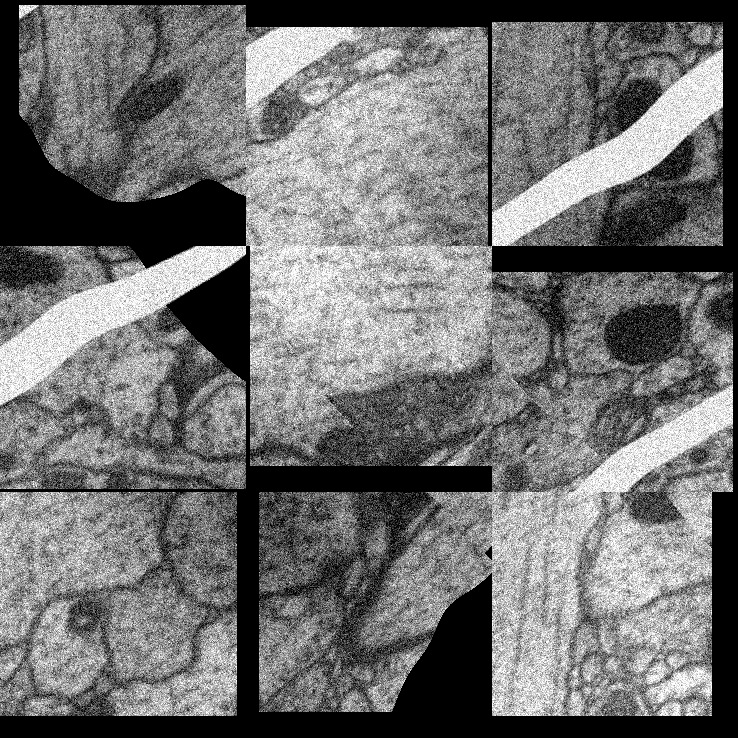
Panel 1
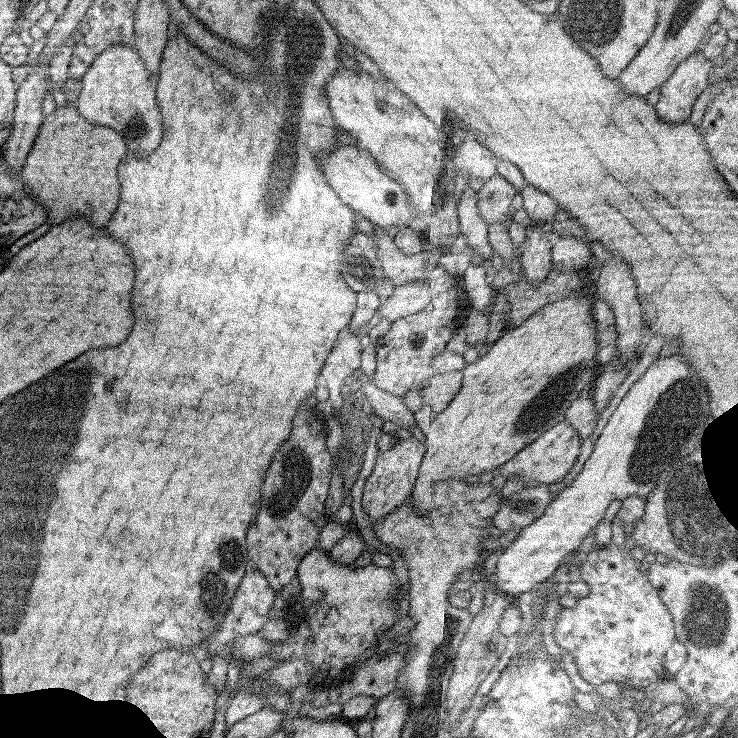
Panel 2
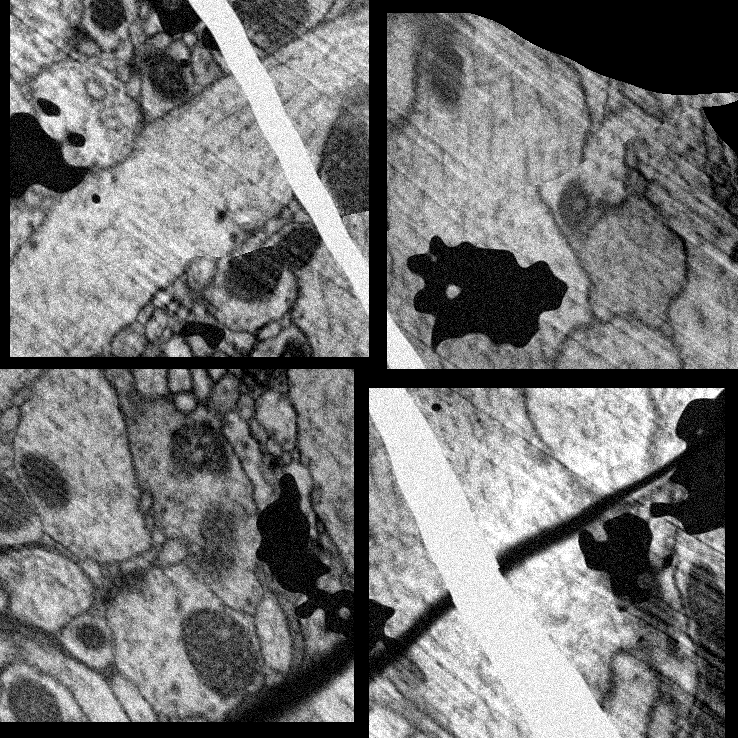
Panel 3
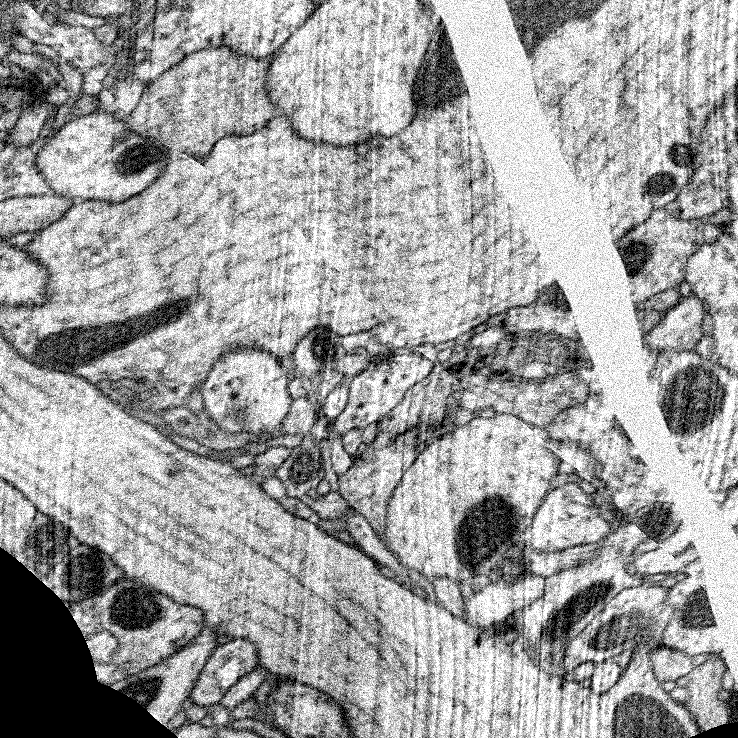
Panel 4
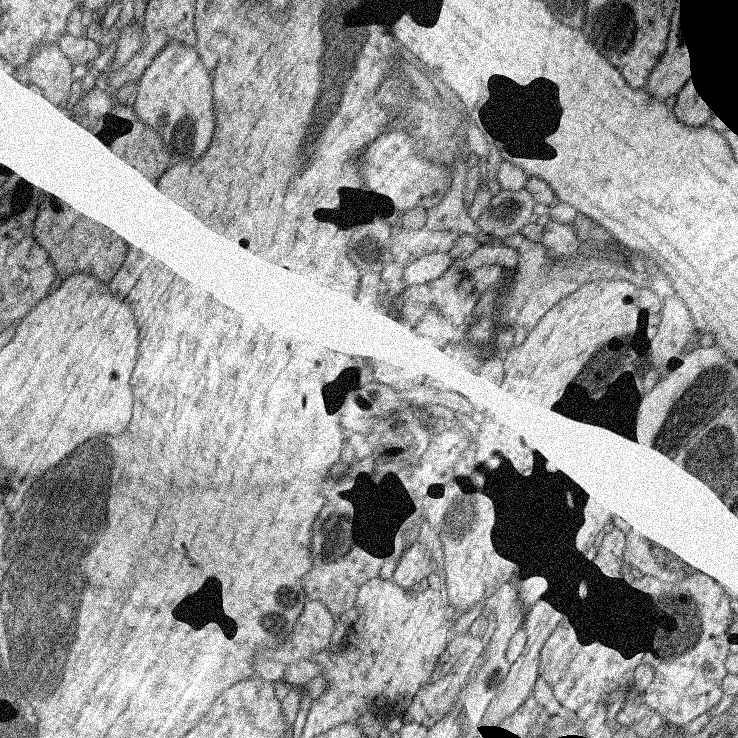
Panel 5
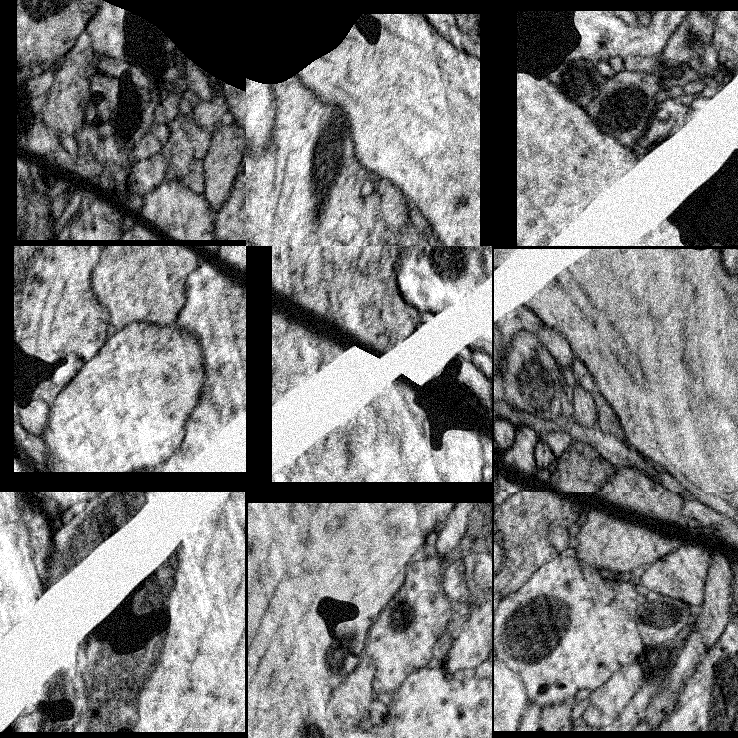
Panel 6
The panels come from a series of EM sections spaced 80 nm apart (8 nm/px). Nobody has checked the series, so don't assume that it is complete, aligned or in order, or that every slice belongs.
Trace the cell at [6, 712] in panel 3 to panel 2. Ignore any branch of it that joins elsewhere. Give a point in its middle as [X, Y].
[616, 639]

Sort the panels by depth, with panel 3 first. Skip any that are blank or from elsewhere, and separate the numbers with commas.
3, 1, 6, 4, 5, 2

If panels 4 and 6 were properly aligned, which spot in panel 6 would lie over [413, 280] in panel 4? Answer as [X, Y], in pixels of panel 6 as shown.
[390, 443]

